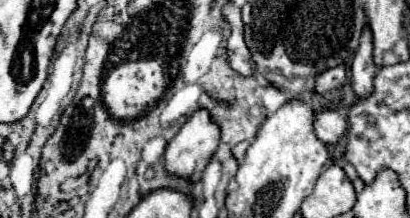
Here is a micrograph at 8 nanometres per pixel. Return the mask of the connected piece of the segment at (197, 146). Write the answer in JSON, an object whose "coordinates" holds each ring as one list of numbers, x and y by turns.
{"coordinates":[[197,110,193,116,187,118,183,128,167,144,165,170,175,178,195,182,195,180,199,180,203,176,203,170,209,164,213,152,217,150,217,144,219,144,219,126,211,120,211,114,207,110]]}

